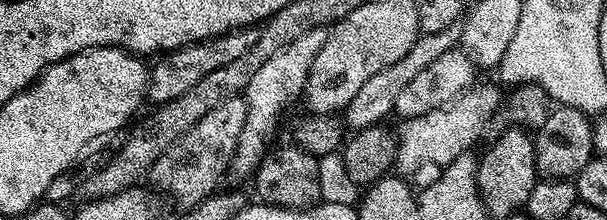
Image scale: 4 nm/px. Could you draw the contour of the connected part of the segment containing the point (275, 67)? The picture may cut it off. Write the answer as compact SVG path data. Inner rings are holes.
M319 27L310 29L310 33L302 33L298 41L286 45L258 73L254 73L251 84L243 93L244 100L248 108L246 109L246 125L242 125L242 137L238 137L238 149L232 158L231 174L236 174L238 178L244 179L255 172L257 165L262 162L265 155L270 150L272 138L276 135L276 126L280 123L280 114L291 105L297 98L304 94L306 77L310 73L310 65L314 65L314 57L318 57L318 49L326 45L326 37L329 28Z

